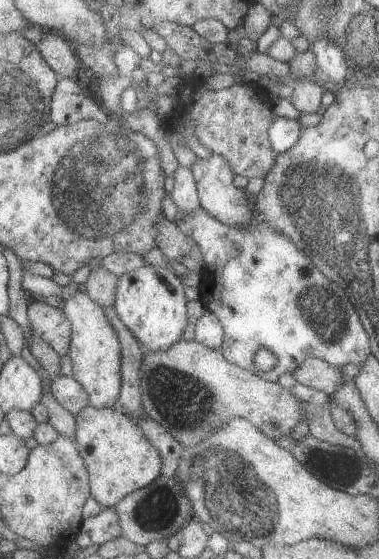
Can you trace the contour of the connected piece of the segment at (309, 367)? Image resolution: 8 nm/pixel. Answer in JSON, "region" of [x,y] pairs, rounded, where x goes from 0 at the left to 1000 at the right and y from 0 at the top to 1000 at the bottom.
{"region":[[[844,640],[802,644],[770,669],[778,683],[852,699],[865,708],[887,701],[916,674],[902,669],[897,657],[873,655]]]}

